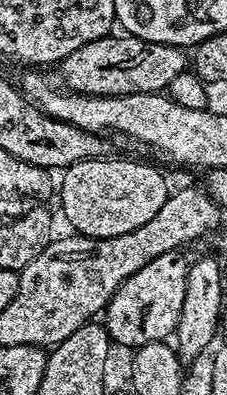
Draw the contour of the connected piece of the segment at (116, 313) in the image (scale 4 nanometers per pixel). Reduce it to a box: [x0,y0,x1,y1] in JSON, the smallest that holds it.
[105,249,191,348]

